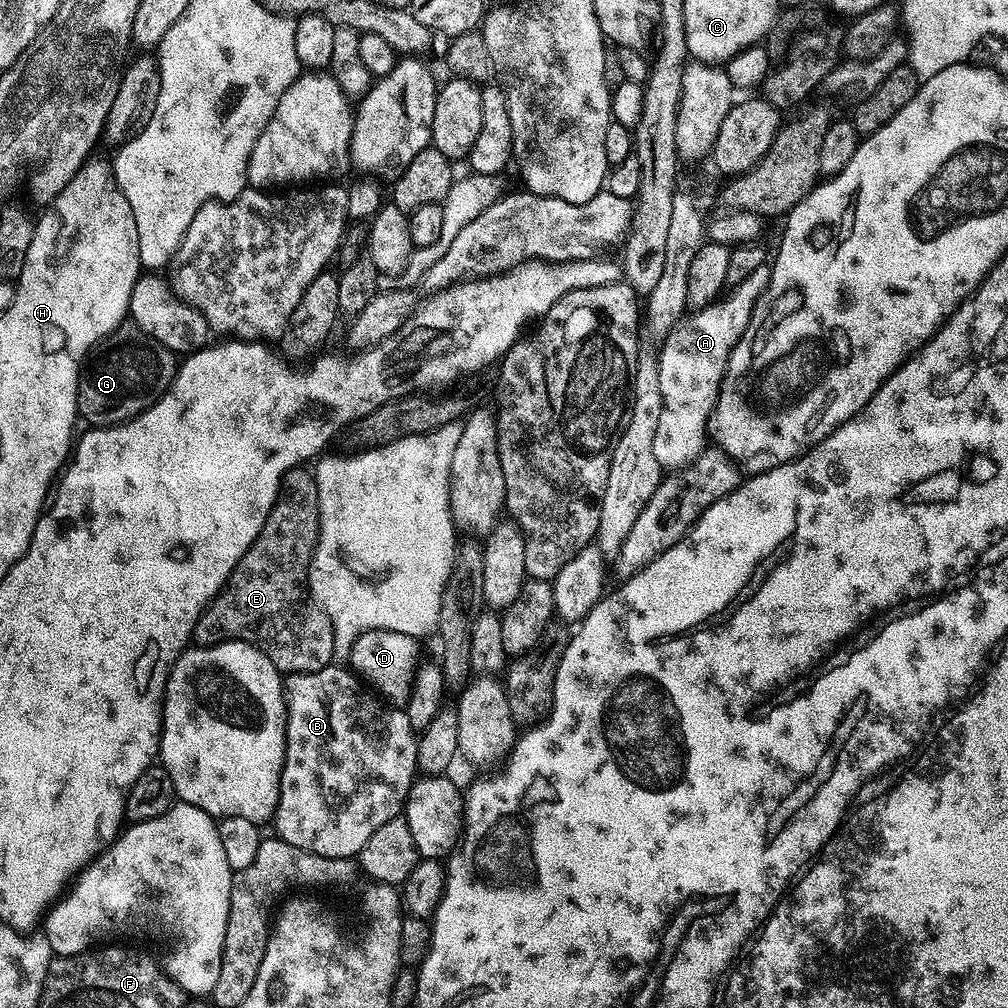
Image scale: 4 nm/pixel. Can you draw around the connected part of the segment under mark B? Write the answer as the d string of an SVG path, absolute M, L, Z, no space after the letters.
M329 666L317 672L289 672L283 677L284 681L284 711L286 723L284 726L284 765L280 770L280 793L276 803L274 825L275 835L279 839L290 842L290 846L298 846L298 850L313 852L326 858L359 857L362 846L370 839L370 834L378 830L386 822L390 822L393 816L401 815L404 801L408 798L408 792L412 789L413 780L418 776L416 763L417 729L410 726L410 718L403 707L393 706L385 702L379 695L373 694L347 667L336 668Z

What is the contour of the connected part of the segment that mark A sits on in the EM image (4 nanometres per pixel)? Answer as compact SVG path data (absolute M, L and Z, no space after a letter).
M767 263L758 266L758 270L731 285L732 293L730 288L723 298L681 316L663 337L664 345L661 343L658 348L662 418L658 418L658 431L654 434L654 458L658 458L661 469L679 470L704 451L708 420L712 417L724 372L728 369L728 359L748 328L756 300L768 289L771 277L772 270Z

